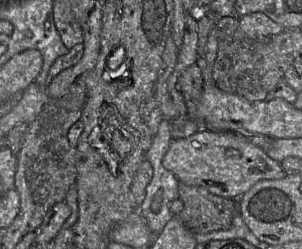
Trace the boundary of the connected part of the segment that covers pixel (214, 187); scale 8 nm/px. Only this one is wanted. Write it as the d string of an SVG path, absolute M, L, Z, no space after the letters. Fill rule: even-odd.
M201 128L197 133L172 140L162 159L163 167L176 176L179 182L203 187L210 193L228 199L240 199L253 185L262 180L279 180L286 176L281 165L270 158L261 148L233 132L211 132Z

